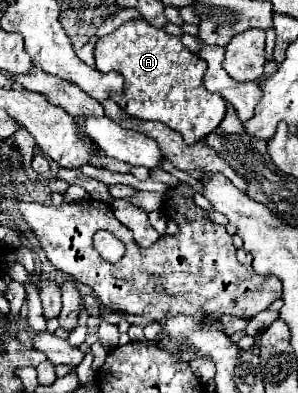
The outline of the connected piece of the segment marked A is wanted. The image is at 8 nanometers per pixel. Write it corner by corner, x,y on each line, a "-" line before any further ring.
144,19
126,21
114,33
100,37
94,47
94,59
100,71
118,71
124,75
124,93
118,95
116,103
128,115
160,121
178,131
188,145
204,139
224,119
224,99
202,85
206,61
188,51
180,37
152,27

